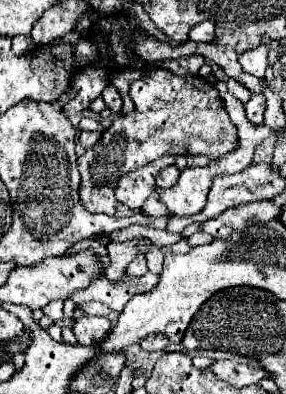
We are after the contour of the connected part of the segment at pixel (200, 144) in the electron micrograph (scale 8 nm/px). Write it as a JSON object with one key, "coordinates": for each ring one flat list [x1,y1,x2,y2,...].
{"coordinates":[[158,68,156,72,148,74,146,78,134,80,130,84,130,98,136,104,136,110,128,116,116,118,112,126,102,134,100,142,92,148,88,148,78,158,78,170,82,176,80,182,80,202,90,214,104,212,108,216,116,214,116,206,120,204,116,200,116,184,122,176,146,166,148,162,156,160,164,154,206,154,210,160,216,160,224,156,226,152,234,150,238,144,236,126,232,124,228,112,224,110,224,104,220,104,218,90,206,82,200,76,174,76,170,70]]}

